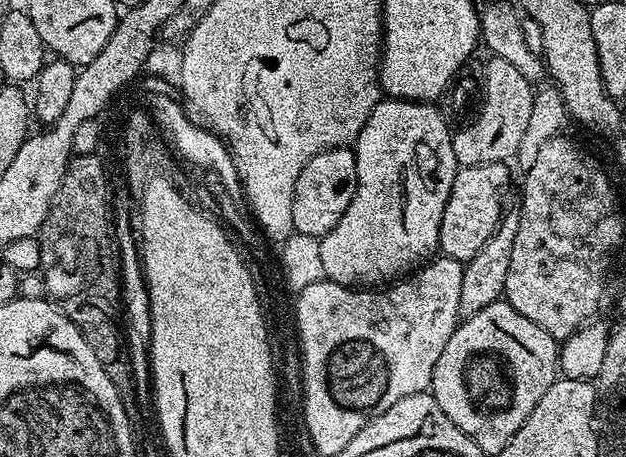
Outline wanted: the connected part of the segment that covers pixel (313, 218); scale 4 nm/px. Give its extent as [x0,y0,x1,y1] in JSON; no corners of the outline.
[291,147,357,238]

